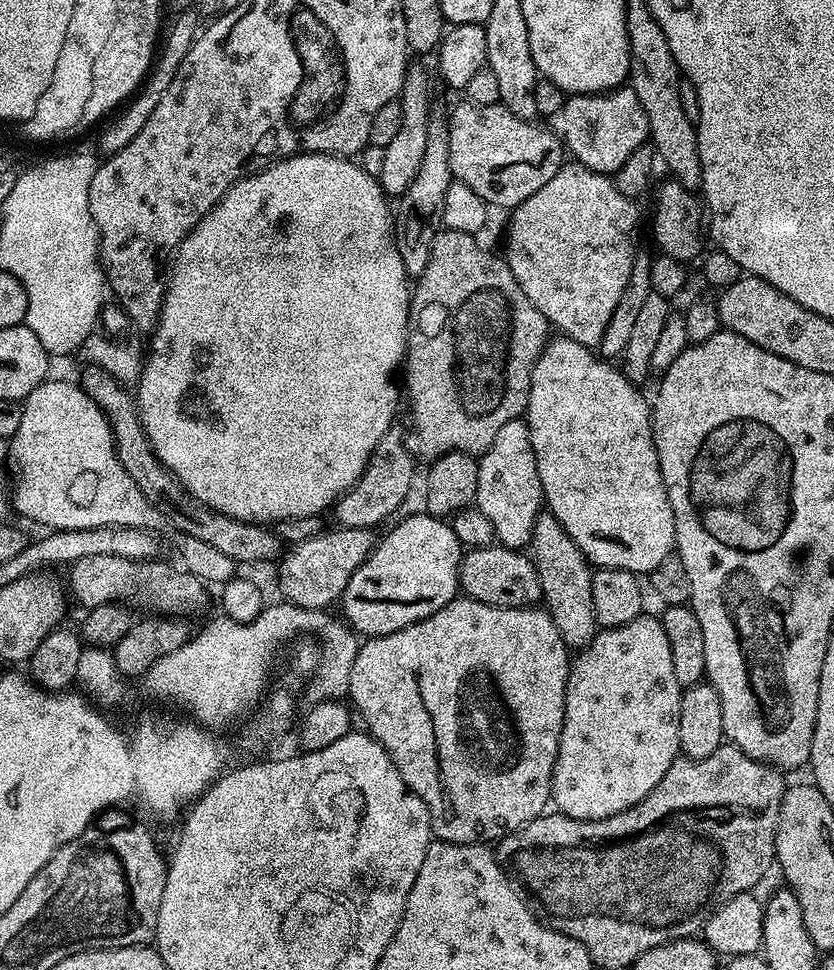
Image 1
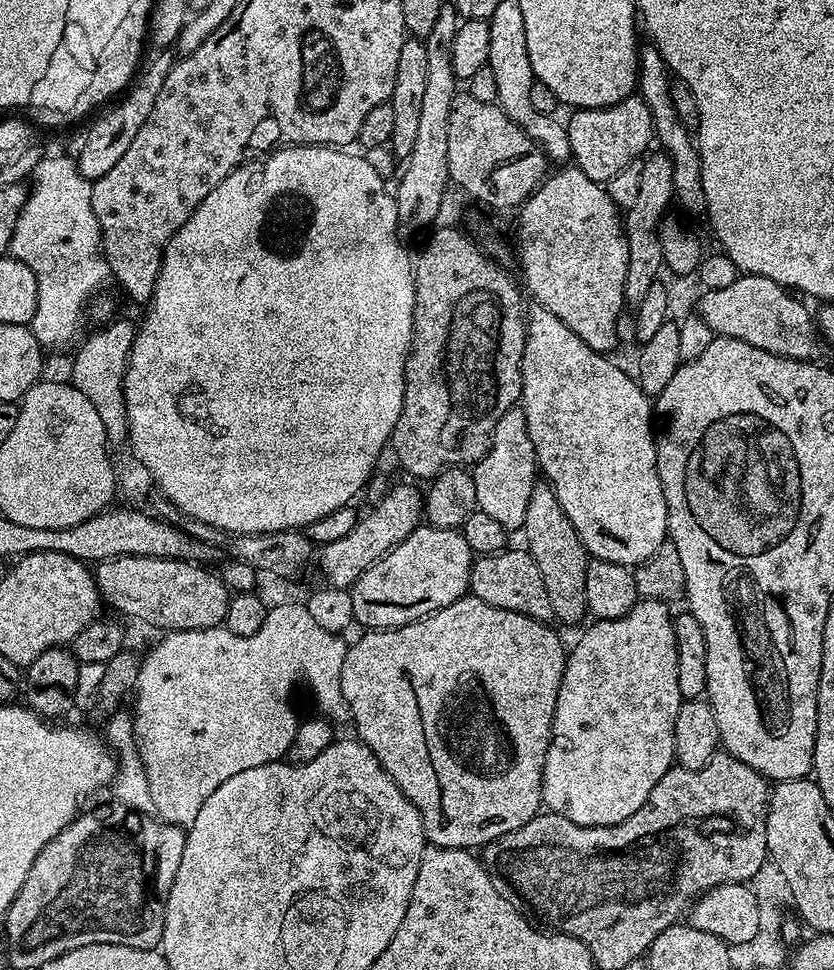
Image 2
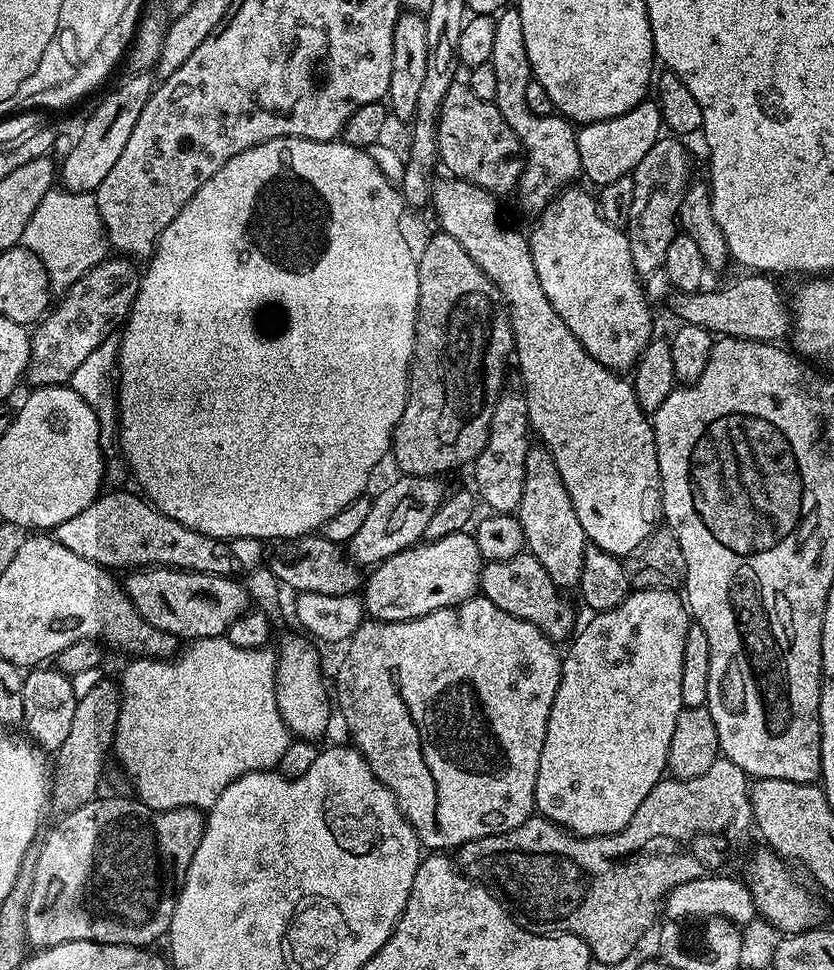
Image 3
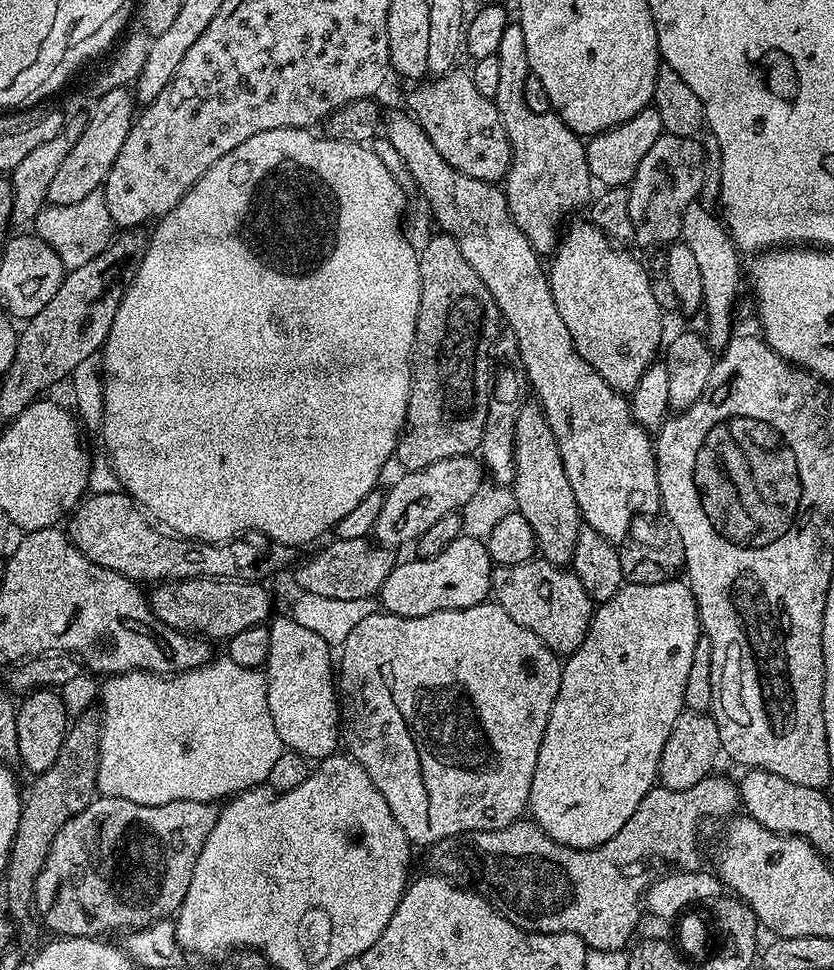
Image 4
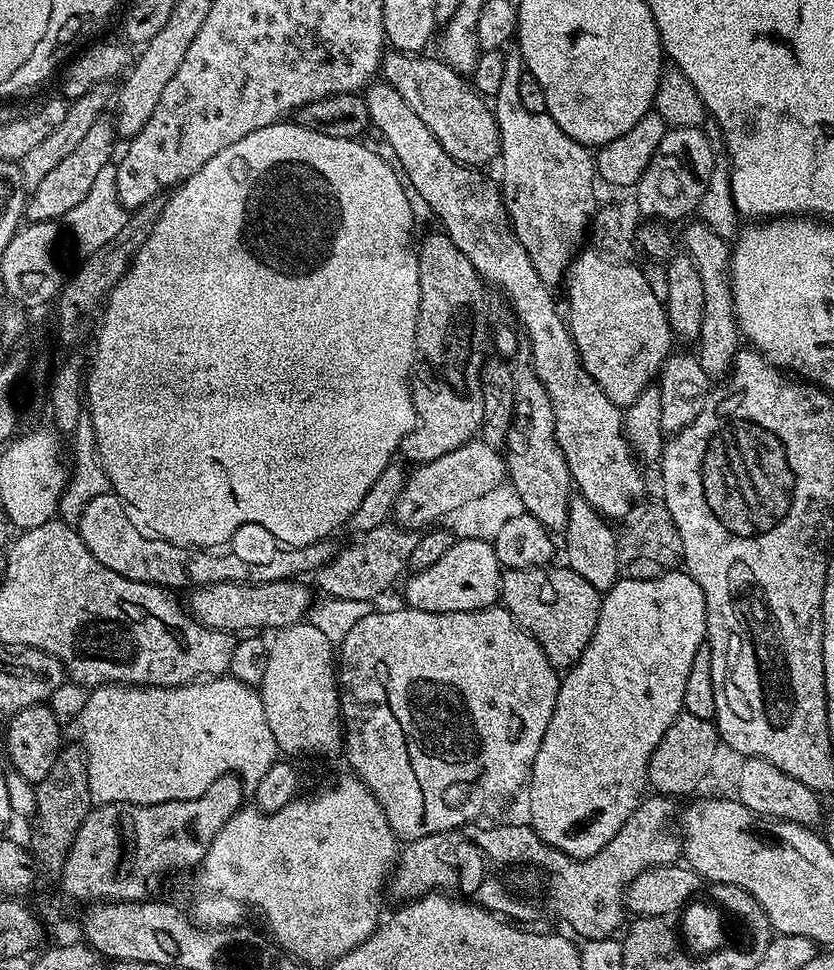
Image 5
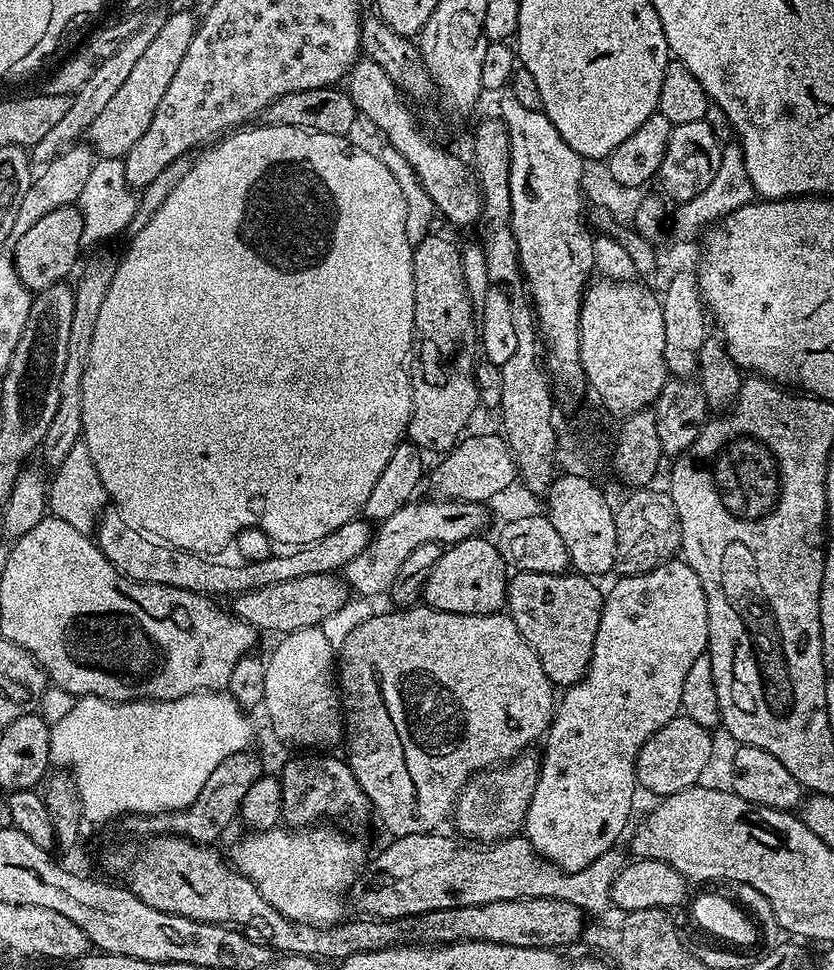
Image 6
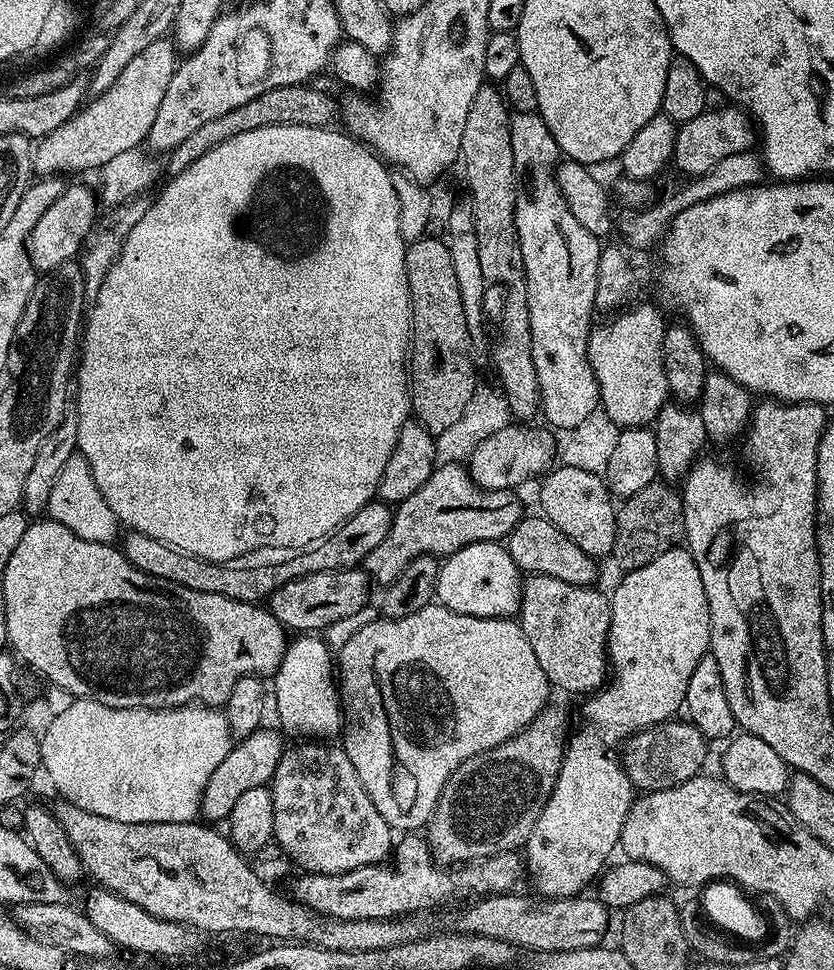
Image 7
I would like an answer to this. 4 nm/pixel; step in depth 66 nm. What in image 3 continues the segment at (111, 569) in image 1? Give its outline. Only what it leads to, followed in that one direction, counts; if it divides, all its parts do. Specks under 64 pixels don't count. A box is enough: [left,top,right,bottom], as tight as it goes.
[122,567,250,642]

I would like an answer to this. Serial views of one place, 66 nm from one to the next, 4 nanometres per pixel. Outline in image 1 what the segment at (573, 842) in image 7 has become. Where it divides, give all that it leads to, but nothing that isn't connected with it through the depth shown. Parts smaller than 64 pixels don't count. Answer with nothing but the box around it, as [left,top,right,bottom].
[551,614,682,820]

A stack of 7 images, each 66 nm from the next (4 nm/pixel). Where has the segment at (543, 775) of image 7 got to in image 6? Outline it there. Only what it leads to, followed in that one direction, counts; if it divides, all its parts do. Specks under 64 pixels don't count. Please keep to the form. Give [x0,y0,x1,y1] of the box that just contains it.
[454,754,540,842]

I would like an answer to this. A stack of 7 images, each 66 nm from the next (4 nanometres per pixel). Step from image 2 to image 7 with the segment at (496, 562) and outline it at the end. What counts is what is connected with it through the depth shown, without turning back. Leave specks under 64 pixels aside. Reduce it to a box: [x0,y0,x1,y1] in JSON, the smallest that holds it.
[518,575,612,694]

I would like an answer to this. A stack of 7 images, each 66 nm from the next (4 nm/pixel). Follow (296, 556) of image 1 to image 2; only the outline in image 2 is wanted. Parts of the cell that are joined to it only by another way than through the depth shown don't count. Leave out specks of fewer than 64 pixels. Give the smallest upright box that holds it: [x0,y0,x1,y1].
[318,484,425,589]

